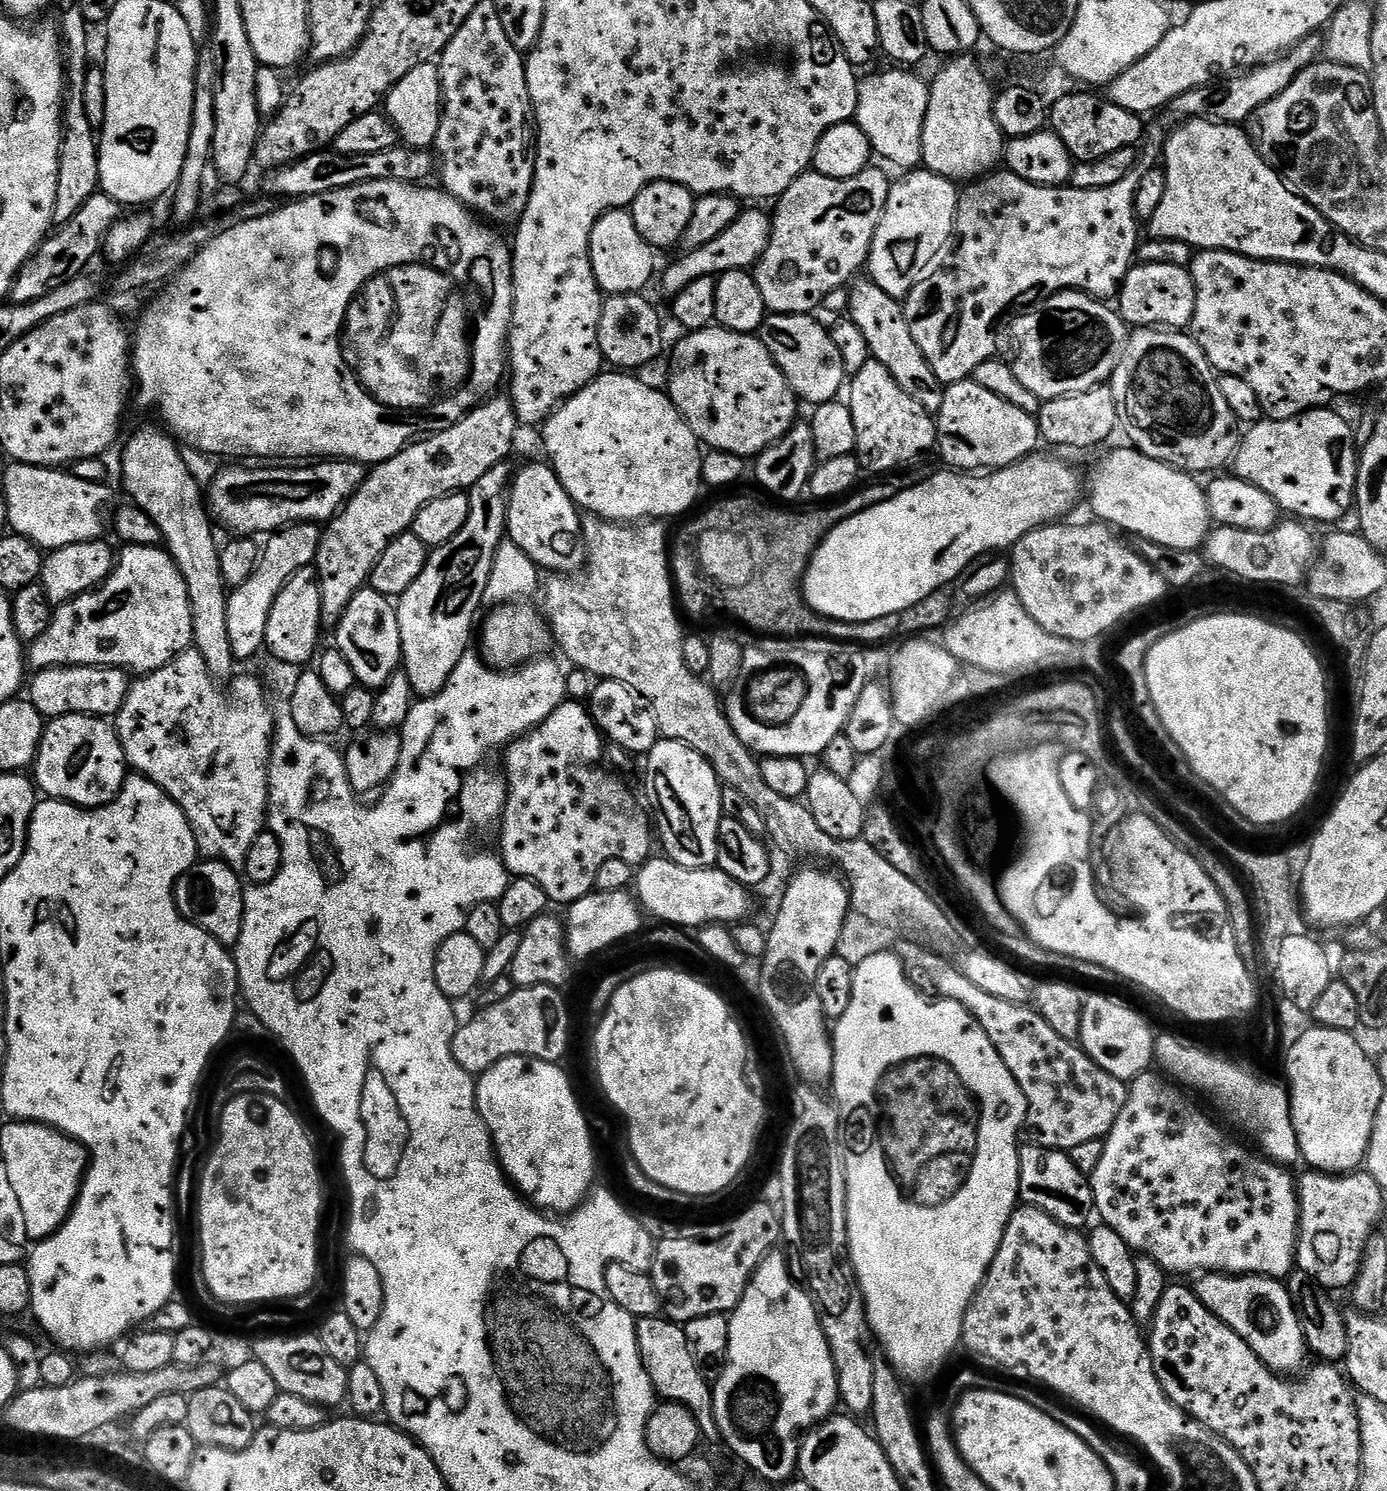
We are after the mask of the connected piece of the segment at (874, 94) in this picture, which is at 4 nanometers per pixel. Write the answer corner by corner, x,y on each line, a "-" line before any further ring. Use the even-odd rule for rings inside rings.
892,66
889,72
876,72
858,83
858,106
854,123
866,134
873,153
889,160
900,170
916,170
924,163
922,134
926,122
926,110
930,95
930,84
915,76
915,71

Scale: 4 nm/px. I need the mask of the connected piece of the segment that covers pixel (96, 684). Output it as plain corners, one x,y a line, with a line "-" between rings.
73,664
66,668
41,668
35,673
26,692
41,716
99,716
115,717
126,702
130,687
130,676
122,668
105,668
94,664

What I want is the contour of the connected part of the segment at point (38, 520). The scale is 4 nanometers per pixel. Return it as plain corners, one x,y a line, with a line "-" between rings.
9,463
4,472
2,494
8,507
8,528
24,536
42,550
74,546
101,539
104,532
104,507
112,492
107,483
83,481
71,471
40,468
36,464

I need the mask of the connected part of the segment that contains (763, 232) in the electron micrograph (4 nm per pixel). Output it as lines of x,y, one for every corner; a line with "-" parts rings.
741,211
739,218
730,222
730,226
726,226
726,230
722,230
722,234
718,234
718,238
706,242
706,246
687,249
683,253
685,256
678,257
665,270
664,277
662,277
662,272
659,277
661,290
665,292
665,297
671,298
682,294
682,290
686,290
686,286
690,286
690,282
698,282
698,278
707,276
719,278
723,272
751,269
762,258
762,254
770,242
771,233
772,218
767,211
765,213

